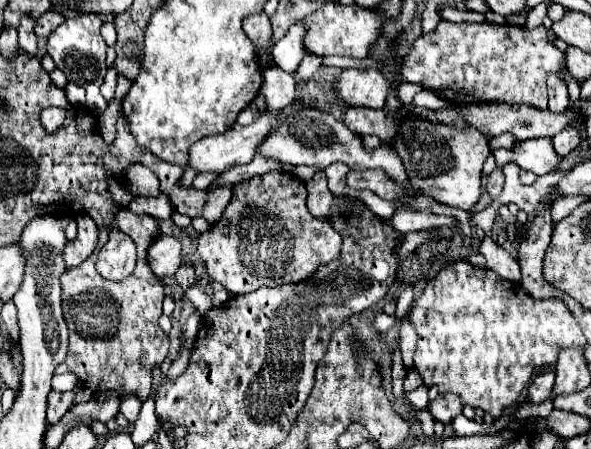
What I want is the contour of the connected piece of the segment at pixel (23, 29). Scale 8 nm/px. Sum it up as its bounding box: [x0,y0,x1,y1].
[18,16,38,56]

